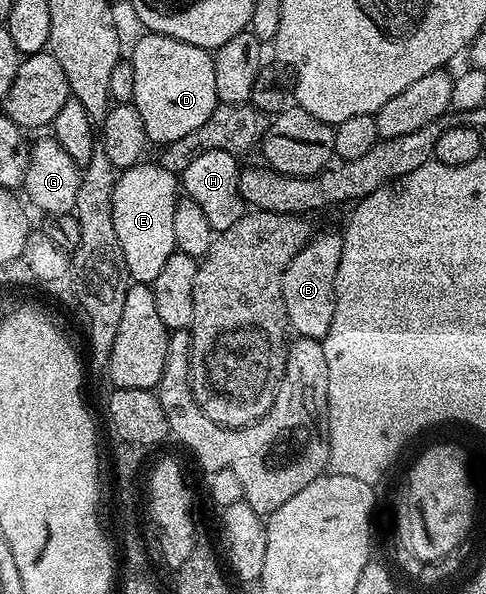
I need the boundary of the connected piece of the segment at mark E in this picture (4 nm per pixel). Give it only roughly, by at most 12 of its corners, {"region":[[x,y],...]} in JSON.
{"region":[[139,163],[114,178],[124,263],[152,283],[174,252],[179,178]]}

